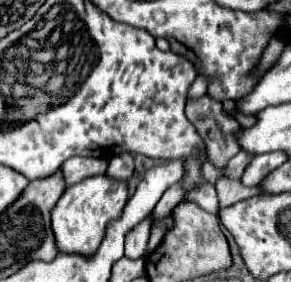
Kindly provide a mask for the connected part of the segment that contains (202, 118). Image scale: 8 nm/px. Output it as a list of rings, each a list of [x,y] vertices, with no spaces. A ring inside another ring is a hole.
[[[209,96],[189,100],[185,108],[185,116],[201,134],[205,148],[209,152],[209,162],[217,168],[223,168],[231,154],[237,154],[235,132],[241,128],[237,120],[227,116],[219,102]]]

